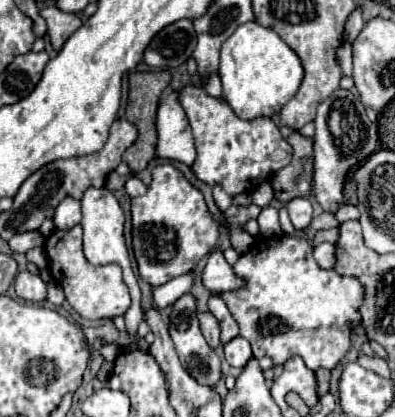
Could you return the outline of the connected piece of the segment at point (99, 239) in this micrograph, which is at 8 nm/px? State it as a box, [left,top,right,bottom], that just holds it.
[81,187,143,337]

